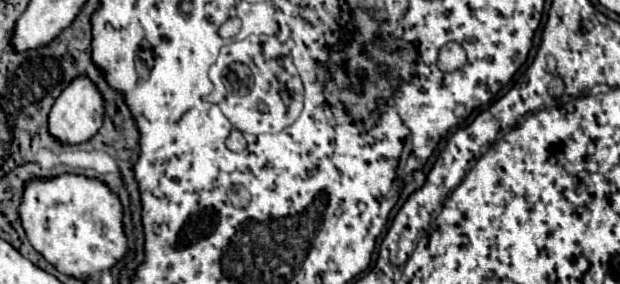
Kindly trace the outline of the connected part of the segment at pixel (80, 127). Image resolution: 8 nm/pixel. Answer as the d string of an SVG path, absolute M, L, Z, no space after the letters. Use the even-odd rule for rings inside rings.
M76 77L56 99L48 117L48 129L62 143L74 145L74 143L84 143L92 135L96 135L96 131L102 127L102 119L104 119L102 93L98 93L98 87L88 77Z

